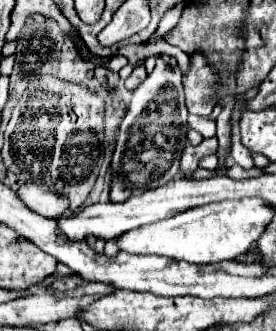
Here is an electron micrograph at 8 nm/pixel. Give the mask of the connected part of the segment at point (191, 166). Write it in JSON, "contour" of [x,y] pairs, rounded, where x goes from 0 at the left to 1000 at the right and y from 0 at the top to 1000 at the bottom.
{"contour":[[[681,438],[659,462],[659,523],[681,535],[717,511],[717,492],[703,486],[703,438]]]}

